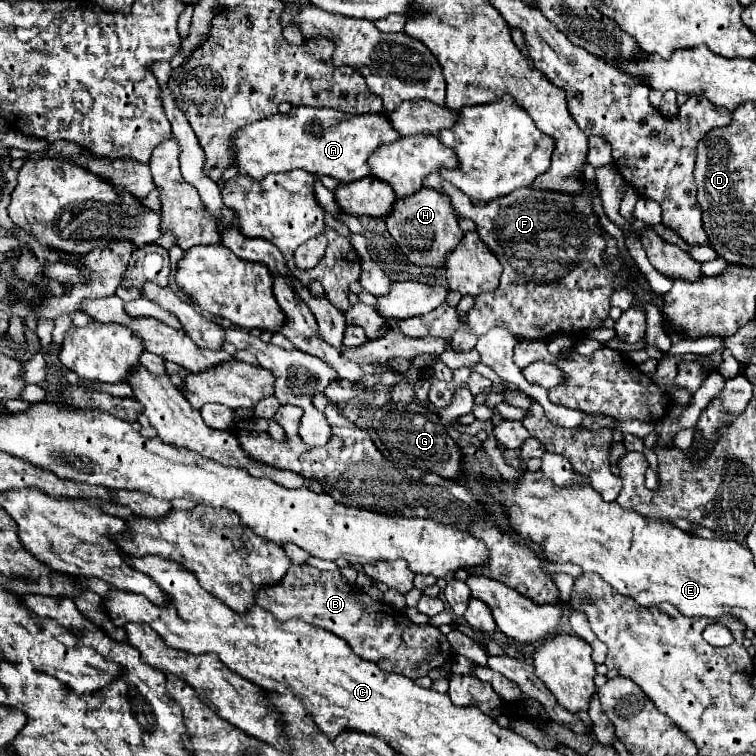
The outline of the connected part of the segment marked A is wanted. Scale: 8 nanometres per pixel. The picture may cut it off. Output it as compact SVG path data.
M293 107L291 113L269 117L245 125L235 135L239 173L261 179L267 173L285 173L305 169L313 175L331 175L341 183L353 183L371 173L369 157L385 143L393 143L401 135L391 125L389 117L379 115L349 115L333 109Z

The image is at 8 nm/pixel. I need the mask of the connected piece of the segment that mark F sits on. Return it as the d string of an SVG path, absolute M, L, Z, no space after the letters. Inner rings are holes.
M429 175L425 187L447 195L461 217L475 221L475 231L499 259L503 273L497 289L477 295L475 307L465 319L457 315L457 307L443 303L427 315L387 319L391 331L399 331L407 337L441 337L449 341L461 325L467 325L477 337L493 327L501 327L517 341L533 343L547 341L551 333L565 333L579 339L603 327L603 321L609 317L611 293L621 275L623 261L615 255L607 255L605 233L599 215L593 211L593 197L585 179L581 185L581 193L523 187L483 207L475 207L449 181L439 175Z

